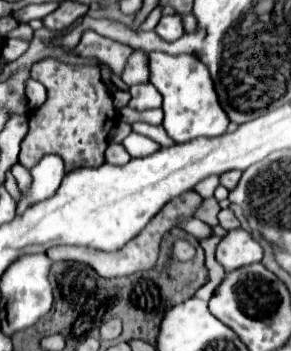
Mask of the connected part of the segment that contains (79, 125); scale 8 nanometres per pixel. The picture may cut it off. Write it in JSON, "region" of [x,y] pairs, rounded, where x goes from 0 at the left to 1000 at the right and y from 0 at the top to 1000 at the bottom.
{"region":[[[186,165],[137,171],[110,188],[110,222],[144,234],[165,256],[158,291],[103,313],[103,370],[76,399],[69,462],[103,479],[158,439],[199,439],[220,450],[227,484],[275,473],[351,473],[371,387],[405,348],[405,313],[392,308],[385,268],[344,222],[337,182],[220,182]]]}

